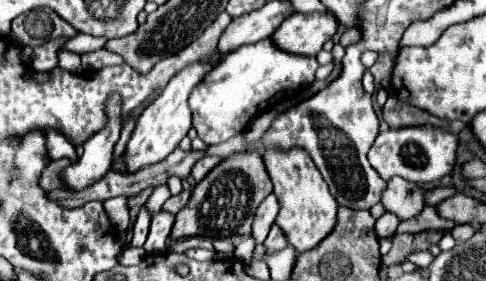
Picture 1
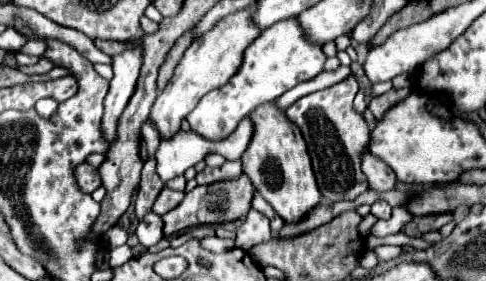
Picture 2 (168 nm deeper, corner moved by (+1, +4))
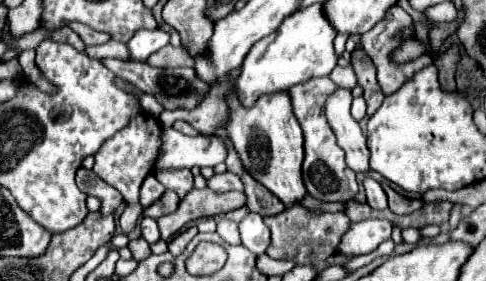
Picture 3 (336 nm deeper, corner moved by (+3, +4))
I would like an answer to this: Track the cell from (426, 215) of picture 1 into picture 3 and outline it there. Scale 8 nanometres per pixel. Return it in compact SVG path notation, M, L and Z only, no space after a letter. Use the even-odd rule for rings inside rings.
M362 220L362 222L352 222L348 232L340 238L338 244L338 254L354 258L360 254L370 254L376 250L384 240L390 238L392 224L388 220Z

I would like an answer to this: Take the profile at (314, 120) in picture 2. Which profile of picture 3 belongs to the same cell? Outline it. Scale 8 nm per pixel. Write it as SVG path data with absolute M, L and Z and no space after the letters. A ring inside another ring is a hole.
M316 78L316 80L308 80L304 84L296 84L288 92L292 98L294 114L304 130L306 158L304 158L302 174L304 174L304 186L306 186L308 194L318 200L324 200L324 202L348 202L358 192L356 172L346 166L344 150L336 144L336 136L332 134L332 128L328 126L326 116L324 116L326 96L332 94L334 90L336 90L336 84L330 78Z

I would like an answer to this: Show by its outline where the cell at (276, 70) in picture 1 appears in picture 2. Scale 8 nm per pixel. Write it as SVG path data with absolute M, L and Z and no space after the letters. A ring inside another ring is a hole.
M296 18L276 22L244 50L244 62L232 80L218 90L208 92L186 120L200 136L206 136L208 140L222 140L222 136L230 136L240 120L254 112L260 104L272 102L296 84L318 76L324 70L324 60L326 56L322 48L304 38Z

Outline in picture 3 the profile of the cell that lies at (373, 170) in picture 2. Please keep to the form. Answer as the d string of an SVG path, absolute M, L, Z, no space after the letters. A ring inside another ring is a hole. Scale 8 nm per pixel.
M336 88L332 96L328 96L324 114L326 120L336 134L336 140L340 148L346 152L346 164L354 172L366 172L368 166L368 148L366 148L366 136L362 134L358 122L350 114L352 104L352 92L348 88Z

